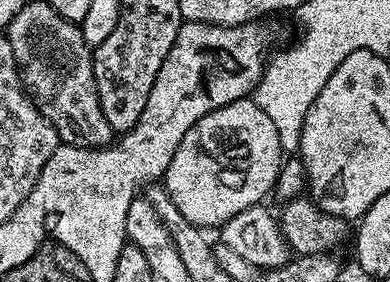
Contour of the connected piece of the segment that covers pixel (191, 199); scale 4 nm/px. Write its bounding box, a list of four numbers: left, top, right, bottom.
[163,97,282,229]

